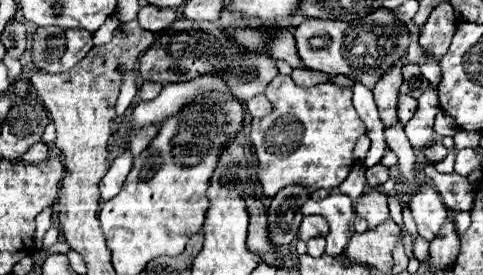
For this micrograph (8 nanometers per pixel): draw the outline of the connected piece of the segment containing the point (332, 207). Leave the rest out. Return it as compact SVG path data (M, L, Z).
M332 189L322 201L308 199L302 207L302 215L322 215L330 223L330 233L326 237L326 253L342 255L350 237L350 221L354 219L352 199L340 189Z

